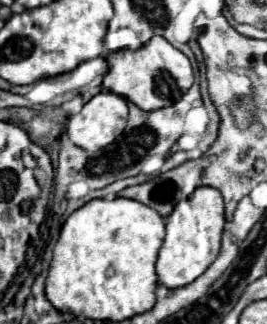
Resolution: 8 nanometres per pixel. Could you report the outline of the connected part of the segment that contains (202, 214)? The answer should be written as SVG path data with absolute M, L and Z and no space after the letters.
M198 187L188 199L180 201L166 219L166 237L156 261L158 281L170 289L178 289L200 277L218 257L224 223L224 203L218 189Z

